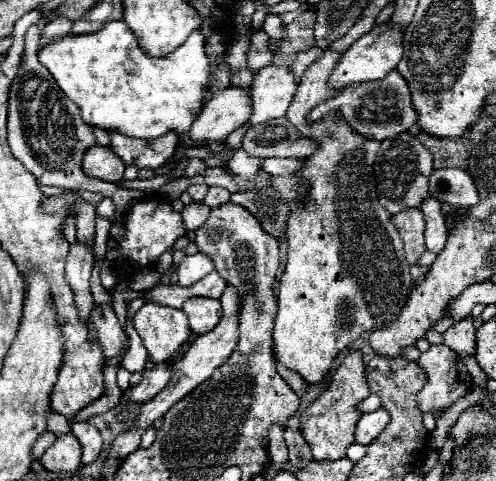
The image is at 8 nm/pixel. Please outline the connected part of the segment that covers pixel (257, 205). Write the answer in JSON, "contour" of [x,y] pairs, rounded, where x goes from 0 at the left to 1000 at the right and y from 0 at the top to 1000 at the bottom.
{"contour":[[[530,391],[530,395],[494,395],[494,399],[474,399],[466,403],[466,420],[490,428],[502,437],[530,478],[546,486],[558,499],[575,495],[575,474],[583,457],[583,424],[563,407],[554,391]]]}

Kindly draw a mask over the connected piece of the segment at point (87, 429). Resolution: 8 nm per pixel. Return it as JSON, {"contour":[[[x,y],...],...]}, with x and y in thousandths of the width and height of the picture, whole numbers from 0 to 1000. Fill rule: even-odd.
{"contour":[[[147,877],[143,881],[143,898],[155,906],[163,931],[167,931],[167,965],[183,965],[200,952],[204,931],[208,931],[208,915],[204,902],[192,886],[183,886],[179,877]]]}

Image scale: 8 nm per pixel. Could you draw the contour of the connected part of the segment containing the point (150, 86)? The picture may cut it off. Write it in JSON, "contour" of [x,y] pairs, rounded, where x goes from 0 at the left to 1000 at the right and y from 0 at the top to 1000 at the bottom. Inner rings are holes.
{"contour":[[[240,42],[240,46],[212,50],[212,58],[192,71],[127,75],[103,87],[79,108],[79,129],[103,150],[103,158],[111,162],[115,179],[131,191],[131,200],[143,204],[151,216],[159,216],[163,241],[179,262],[196,262],[216,274],[240,274],[268,287],[296,287],[296,291],[321,287],[333,274],[353,274],[365,299],[409,304],[425,312],[429,324],[446,320],[450,308],[458,304],[454,291],[413,291],[409,299],[401,299],[397,291],[381,287],[385,258],[401,241],[413,216],[413,191],[421,183],[421,154],[425,154],[425,129],[413,112],[413,83],[405,62],[389,67],[389,75],[381,75],[381,83],[341,116],[300,121],[292,116],[292,108],[276,100],[276,75],[268,75],[260,67],[260,54],[248,42]]]}

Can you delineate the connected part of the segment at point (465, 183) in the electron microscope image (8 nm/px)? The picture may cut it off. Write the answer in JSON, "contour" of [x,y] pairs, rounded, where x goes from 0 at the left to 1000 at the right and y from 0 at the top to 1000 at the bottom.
{"contour":[[[925,349],[877,353],[865,370],[865,395],[873,399],[873,412],[897,416],[925,432],[946,432],[966,424],[954,370]]]}

